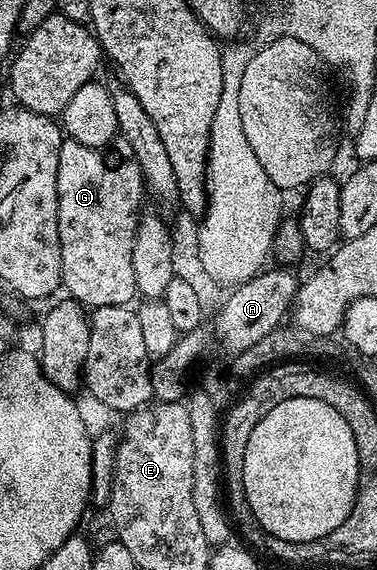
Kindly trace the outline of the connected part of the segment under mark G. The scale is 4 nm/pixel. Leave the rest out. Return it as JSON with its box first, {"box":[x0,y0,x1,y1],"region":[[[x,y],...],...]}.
{"box":[58,138,146,310],"region":[[[120,138],[115,141],[114,149],[116,153],[112,157],[107,156],[104,148],[91,148],[82,146],[82,142],[61,139],[60,149],[58,150],[58,242],[60,243],[60,278],[63,287],[68,287],[67,295],[76,303],[84,305],[85,309],[91,310],[101,308],[102,306],[118,306],[119,304],[128,306],[133,303],[132,296],[137,295],[136,283],[134,282],[134,262],[132,261],[132,251],[134,250],[134,234],[136,233],[136,222],[141,215],[140,199],[146,196],[144,186],[144,177],[140,174],[138,162],[131,156],[132,148],[124,139]]]}

